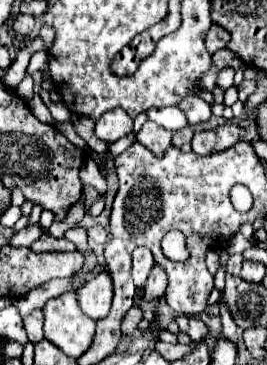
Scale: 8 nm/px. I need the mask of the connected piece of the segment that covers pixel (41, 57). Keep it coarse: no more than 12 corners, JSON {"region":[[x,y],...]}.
{"region":[[45,51],[35,53],[26,73],[43,71],[48,64]]}

